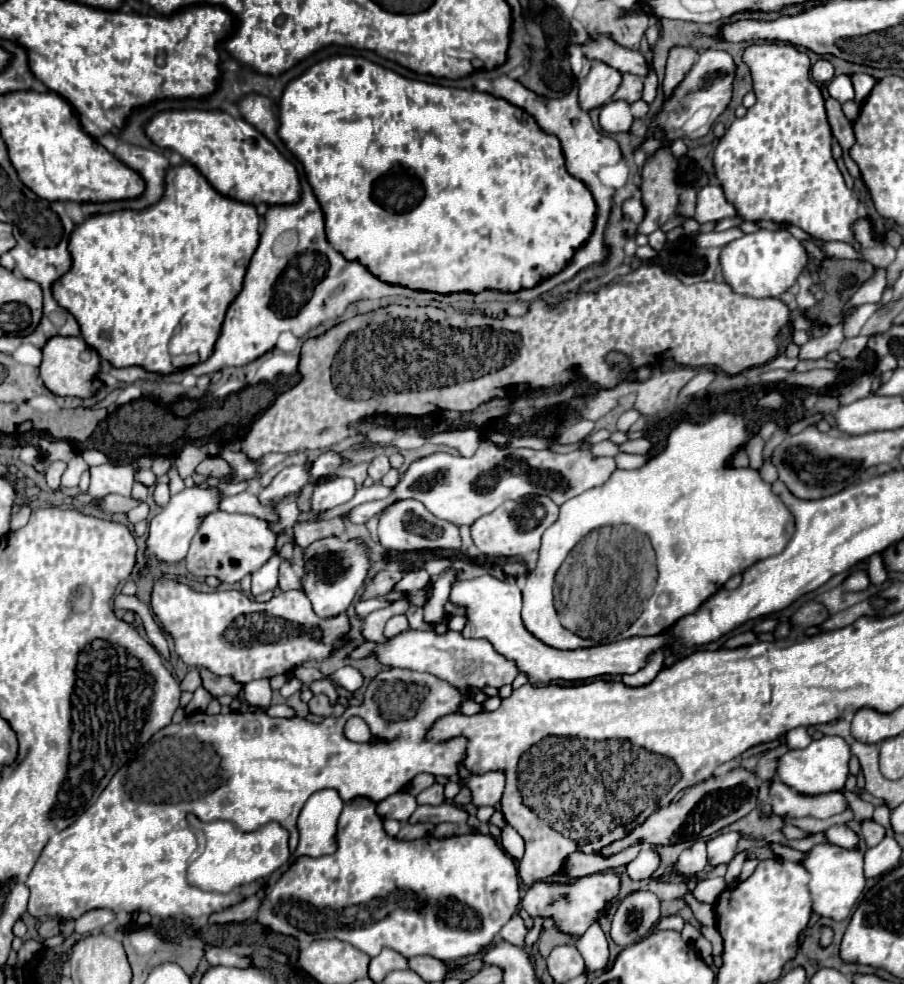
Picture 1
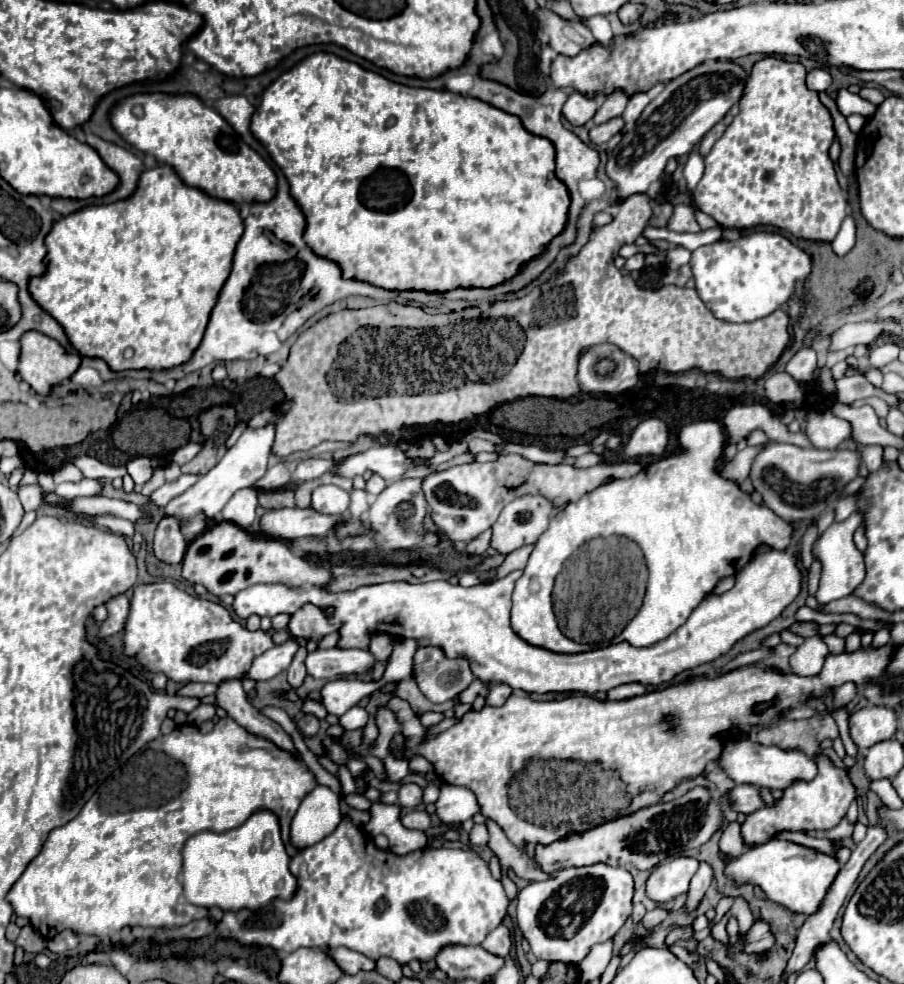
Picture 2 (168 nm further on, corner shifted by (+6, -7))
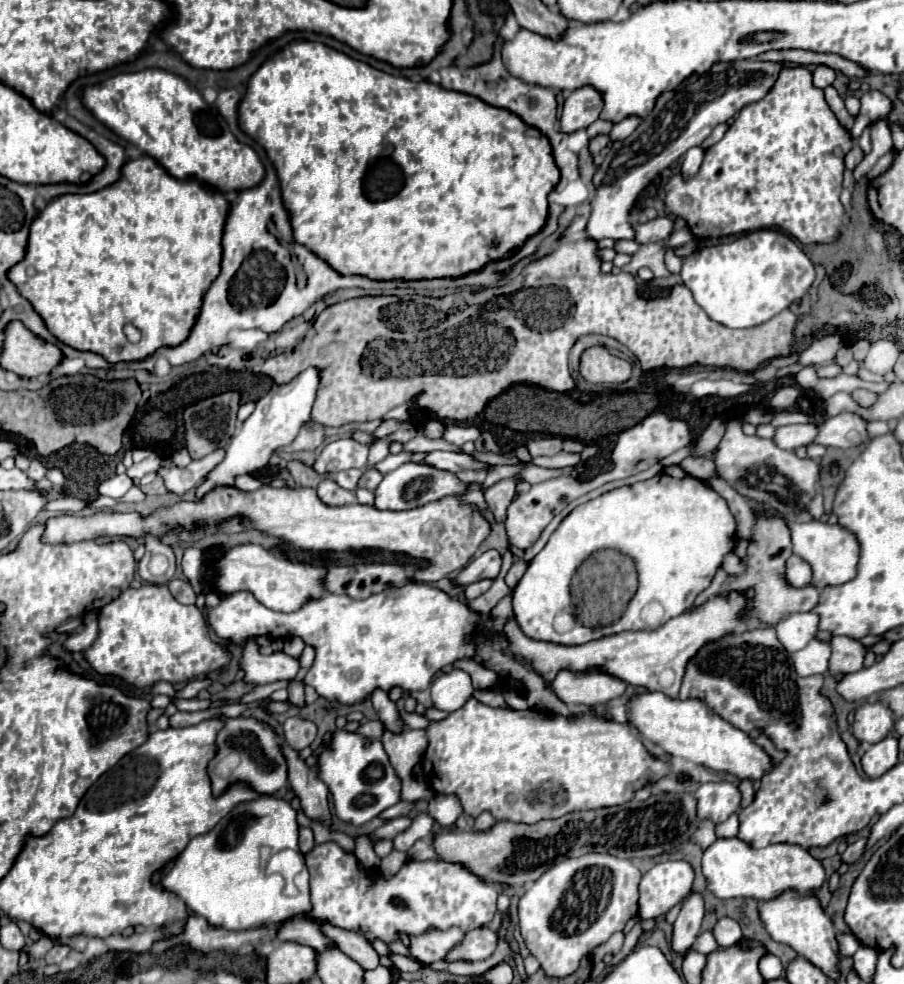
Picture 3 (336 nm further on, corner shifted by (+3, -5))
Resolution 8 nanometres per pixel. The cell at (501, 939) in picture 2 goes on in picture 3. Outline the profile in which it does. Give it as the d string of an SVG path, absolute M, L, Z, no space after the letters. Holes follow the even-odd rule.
M476 928L464 934L462 942L446 954L444 962L476 962L476 960L486 960L494 954L498 944L498 934L490 928Z

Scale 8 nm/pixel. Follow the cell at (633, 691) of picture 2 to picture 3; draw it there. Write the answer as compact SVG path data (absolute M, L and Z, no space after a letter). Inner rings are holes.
M560 670L554 680L546 684L564 704L586 708L604 704L626 692L626 682L620 678L610 678L610 674L602 674L602 670L582 670L582 674Z

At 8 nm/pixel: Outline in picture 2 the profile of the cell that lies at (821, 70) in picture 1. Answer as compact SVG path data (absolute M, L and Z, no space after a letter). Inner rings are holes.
M815 68L807 74L807 88L809 90L823 92L823 90L827 90L829 84L831 84L831 74L825 68Z

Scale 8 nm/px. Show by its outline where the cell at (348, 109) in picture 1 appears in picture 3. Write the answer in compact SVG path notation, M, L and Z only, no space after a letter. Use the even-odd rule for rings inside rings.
M292 40L278 54L262 62L248 80L246 94L242 96L238 106L238 122L240 128L266 150L276 168L282 188L282 200L290 216L290 226L294 230L294 240L328 262L342 276L360 274L372 280L430 280L446 276L456 278L480 270L486 262L512 254L544 226L548 218L548 192L560 180L560 172L554 164L548 138L542 132L528 134L530 126L526 126L516 114L504 108L494 108L476 96L446 90L432 82L412 82L402 76L380 72L366 62L352 60L350 56L320 42ZM496 136L502 138L506 144L494 142ZM494 238L498 240L498 246L492 246Z

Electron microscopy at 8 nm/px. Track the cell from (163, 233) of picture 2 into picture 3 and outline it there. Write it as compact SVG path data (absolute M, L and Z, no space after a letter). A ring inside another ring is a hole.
M140 156L136 160L126 160L122 166L122 174L118 182L92 192L92 194L62 194L50 200L44 210L40 210L34 216L34 222L30 224L30 238L26 244L26 258L18 264L14 264L8 270L10 282L16 286L16 290L34 306L34 310L40 314L40 318L46 322L46 328L64 344L76 348L76 350L88 350L104 356L108 362L122 362L122 360L144 360L152 352L156 352L162 346L176 346L184 342L196 322L196 316L202 306L202 296L208 290L208 286L214 282L214 278L220 274L220 260L222 260L222 230L224 220L228 214L228 200L224 194L212 186L206 186L198 180L178 180L170 176L162 166L156 164L150 156ZM124 324L134 324L140 328L142 338L138 344L130 344L122 332Z

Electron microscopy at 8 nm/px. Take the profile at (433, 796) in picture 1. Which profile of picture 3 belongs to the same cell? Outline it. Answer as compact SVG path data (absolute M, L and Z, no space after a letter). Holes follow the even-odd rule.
M336 730L330 736L328 748L318 754L316 774L332 794L336 816L354 826L376 818L382 810L400 802L400 778L394 768L386 764L386 752L380 740L368 740L356 732Z

